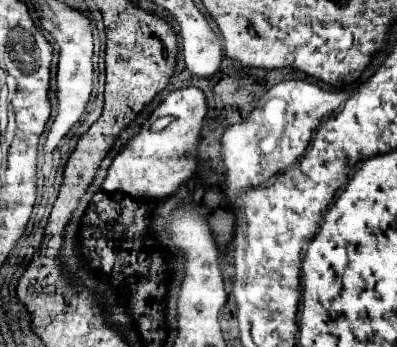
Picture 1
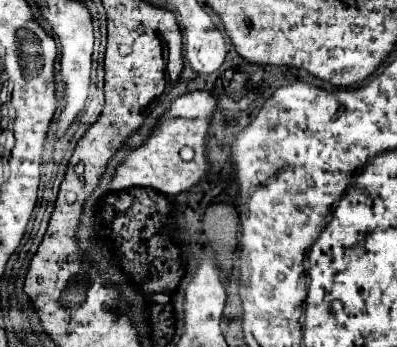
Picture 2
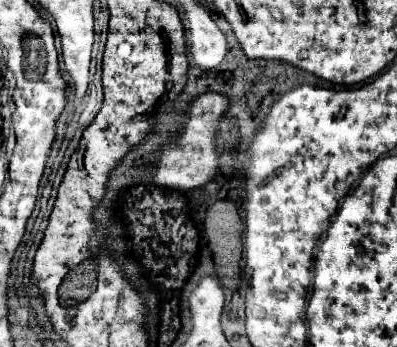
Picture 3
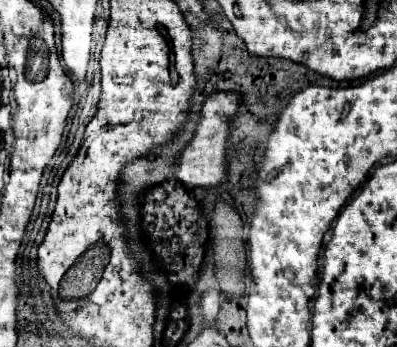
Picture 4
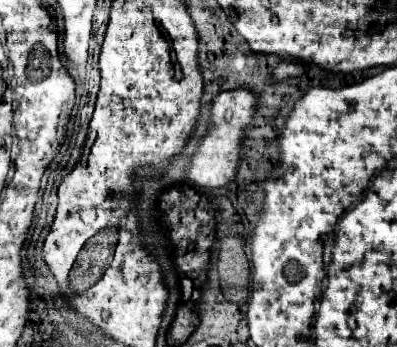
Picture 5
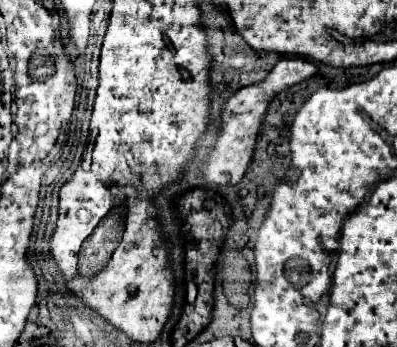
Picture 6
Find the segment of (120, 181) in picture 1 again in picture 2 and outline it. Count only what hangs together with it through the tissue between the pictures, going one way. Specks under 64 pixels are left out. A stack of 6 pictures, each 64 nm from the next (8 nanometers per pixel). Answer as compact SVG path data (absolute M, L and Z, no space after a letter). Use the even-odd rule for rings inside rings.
M194 90L178 96L172 100L166 114L160 118L158 128L150 132L144 144L130 150L128 156L118 164L116 174L110 182L112 190L126 190L126 188L154 188L156 192L164 196L176 196L188 188L192 188L206 172L208 164L204 158L204 144L208 134L208 120L216 108L216 100L204 92ZM184 146L190 146L194 150L194 158L190 162L184 162L180 158L180 150Z

